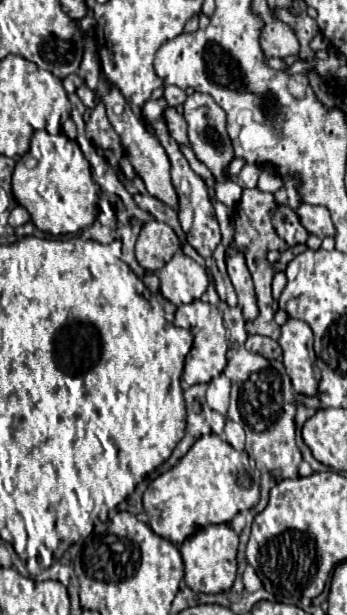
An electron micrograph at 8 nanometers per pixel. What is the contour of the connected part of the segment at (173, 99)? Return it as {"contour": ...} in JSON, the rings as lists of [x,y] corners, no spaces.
{"contour":[[[166,86],[164,88],[164,98],[166,98],[170,108],[176,108],[176,106],[180,106],[186,100],[186,92],[180,90],[178,86]]]}

